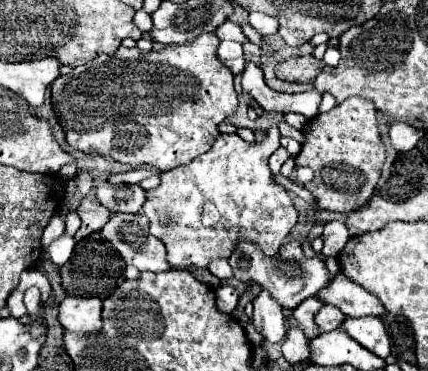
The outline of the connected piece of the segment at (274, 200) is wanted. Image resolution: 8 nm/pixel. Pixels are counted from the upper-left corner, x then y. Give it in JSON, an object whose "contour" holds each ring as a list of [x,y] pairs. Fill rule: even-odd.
{"contour":[[[274,121],[266,131],[262,143],[250,145],[242,141],[238,135],[220,135],[210,151],[202,157],[196,157],[192,163],[176,167],[160,175],[162,183],[156,189],[147,191],[146,203],[142,207],[144,215],[150,219],[150,233],[156,235],[168,249],[168,263],[174,269],[184,269],[188,265],[196,265],[206,269],[214,257],[230,257],[238,237],[246,237],[252,243],[260,245],[266,255],[276,255],[286,241],[286,235],[296,223],[296,209],[284,191],[284,187],[276,185],[272,173],[268,169],[268,157],[280,147],[280,131]]]}

